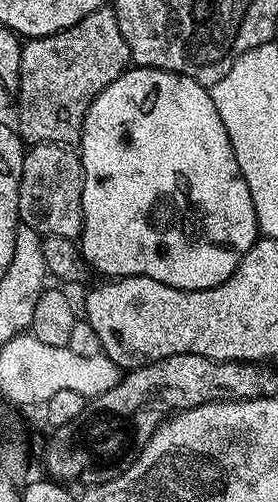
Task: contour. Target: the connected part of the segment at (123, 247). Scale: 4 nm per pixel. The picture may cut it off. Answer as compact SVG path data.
M127 68L125 73L121 73L112 83L108 83L108 87L104 87L100 95L96 95L92 107L88 107L88 115L82 128L80 156L84 175L80 248L87 266L93 272L95 269L96 272L103 273L103 278L151 277L177 289L211 289L224 283L234 274L240 259L244 259L246 252L254 246L260 236L256 211L252 207L252 195L236 163L228 131L224 131L224 123L220 123L220 111L216 111L216 103L212 103L209 88L196 83L190 77L169 73L163 69Z

